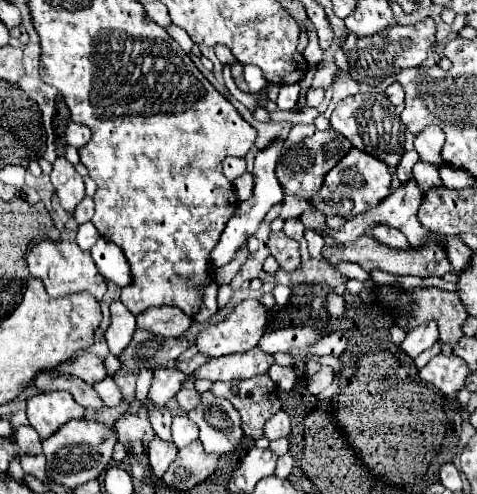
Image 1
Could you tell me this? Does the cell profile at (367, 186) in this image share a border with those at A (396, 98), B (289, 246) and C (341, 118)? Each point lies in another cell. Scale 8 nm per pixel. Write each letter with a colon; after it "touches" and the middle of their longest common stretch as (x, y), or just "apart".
A: apart
B: apart
C: touches (372, 156)

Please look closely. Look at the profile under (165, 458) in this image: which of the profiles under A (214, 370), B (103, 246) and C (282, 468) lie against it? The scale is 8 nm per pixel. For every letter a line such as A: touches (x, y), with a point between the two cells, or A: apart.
A: apart
B: apart
C: apart

